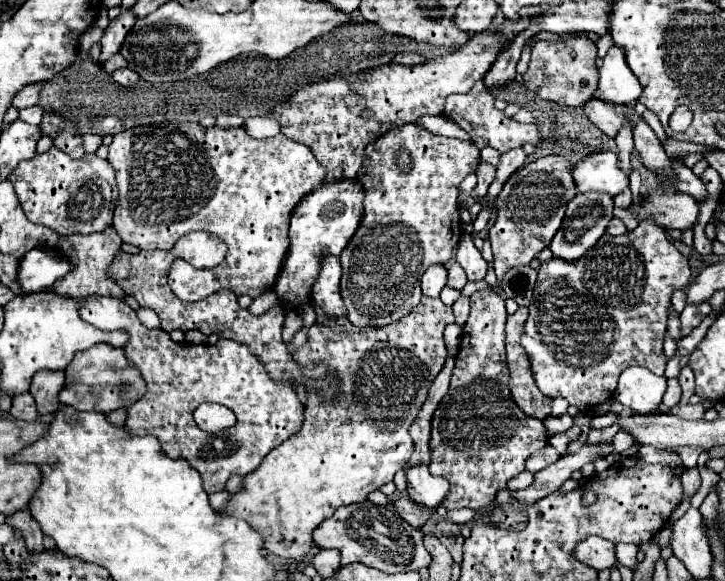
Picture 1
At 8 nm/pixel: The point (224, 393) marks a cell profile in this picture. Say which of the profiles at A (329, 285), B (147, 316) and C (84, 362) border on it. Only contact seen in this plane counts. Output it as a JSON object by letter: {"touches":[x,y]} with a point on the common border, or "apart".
{"A":"apart","B":{"touches":[144,324]},"C":{"touches":[140,374]}}

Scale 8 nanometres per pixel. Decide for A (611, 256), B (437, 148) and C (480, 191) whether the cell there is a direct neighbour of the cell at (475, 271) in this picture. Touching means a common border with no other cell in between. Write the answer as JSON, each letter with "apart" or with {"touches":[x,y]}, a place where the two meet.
{"A":"apart","B":{"touches":[456,247]},"C":"apart"}

